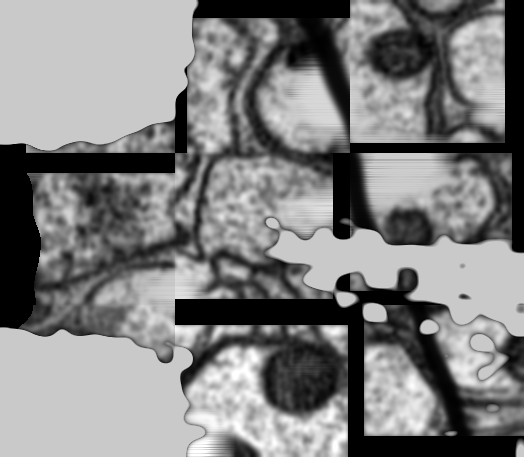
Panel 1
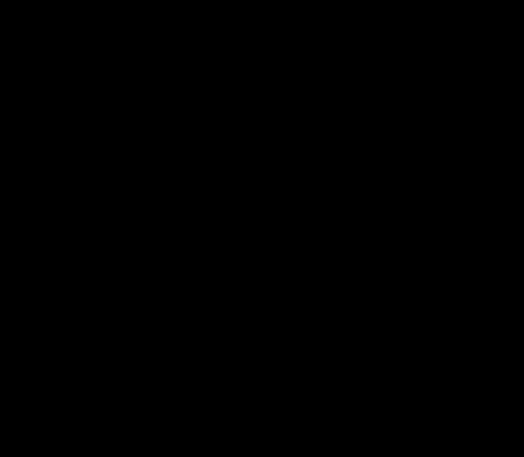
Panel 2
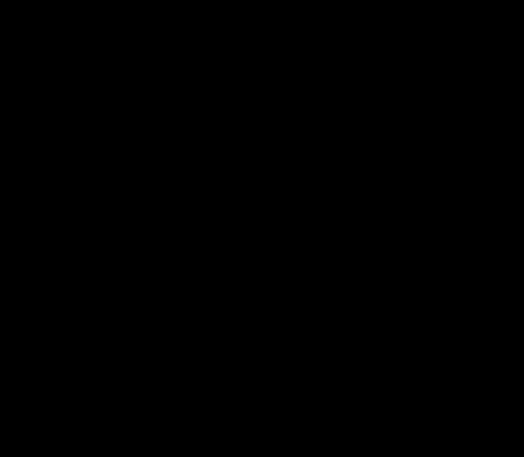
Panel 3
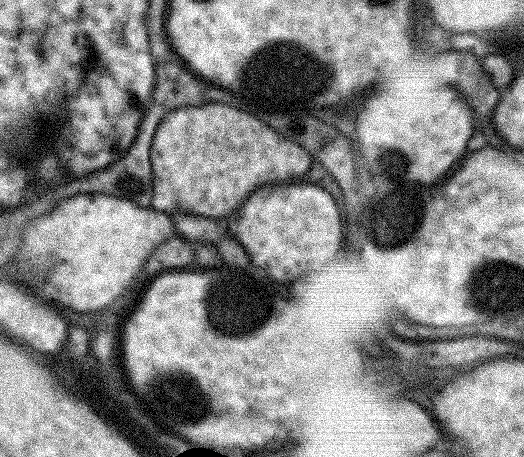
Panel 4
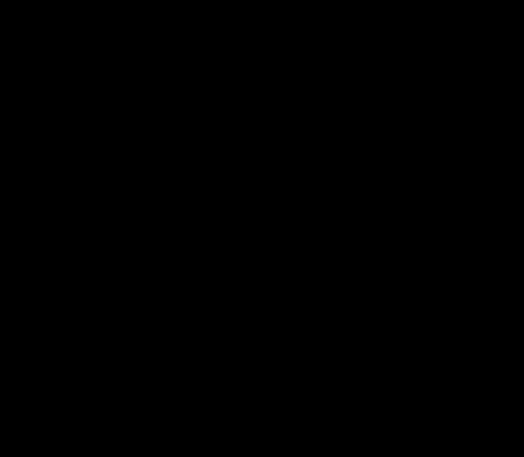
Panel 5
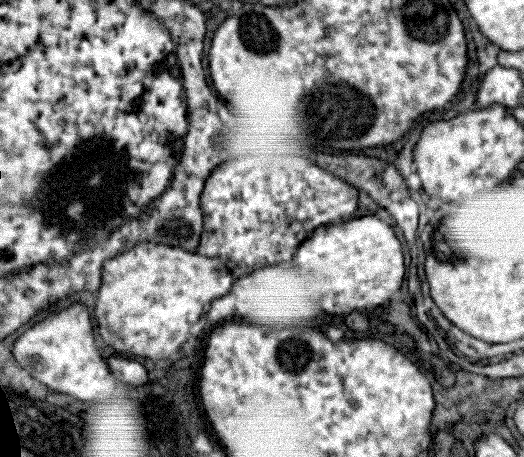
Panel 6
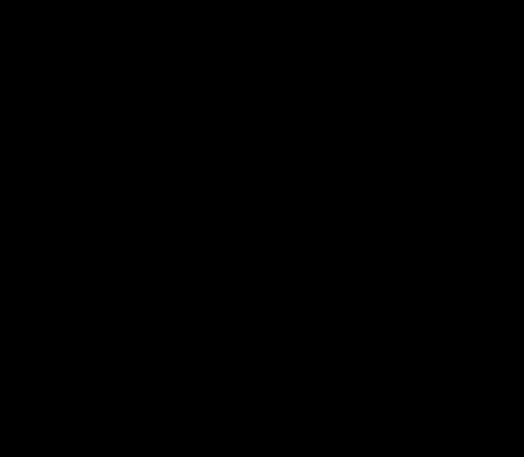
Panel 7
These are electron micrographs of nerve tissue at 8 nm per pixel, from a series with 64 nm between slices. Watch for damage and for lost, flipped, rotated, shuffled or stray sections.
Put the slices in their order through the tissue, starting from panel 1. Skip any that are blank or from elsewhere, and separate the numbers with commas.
1, 4, 6

